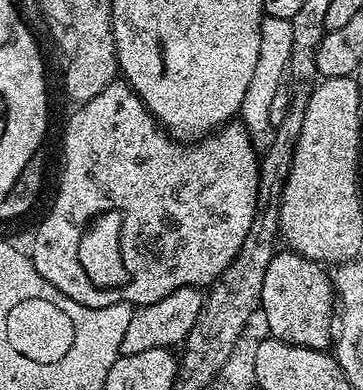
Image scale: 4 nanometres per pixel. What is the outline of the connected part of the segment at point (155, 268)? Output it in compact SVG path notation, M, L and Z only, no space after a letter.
M123 79L113 80L106 87L102 87L102 91L98 91L98 95L94 95L94 99L85 101L79 107L73 109L76 110L73 111L72 118L62 125L62 131L68 135L68 165L64 165L64 189L60 192L60 201L59 205L56 206L55 213L52 213L52 216L48 218L48 225L44 225L44 228L40 229L39 241L36 241L36 264L40 265L42 279L46 279L46 283L58 287L58 291L62 291L62 295L74 299L74 303L82 303L91 309L110 307L111 305L131 305L133 307L153 305L158 303L158 299L166 299L166 295L170 295L182 287L200 289L201 287L211 286L212 282L220 278L222 271L226 271L226 267L230 267L234 255L238 255L238 247L242 247L247 233L250 232L250 223L254 223L254 211L258 203L258 183L260 182L260 157L256 146L252 144L250 135L244 130L244 126L239 123L225 123L219 129L209 133L208 136L199 138L191 143L177 141L175 137L169 137L168 130L157 121L156 116L142 103L139 95Z

